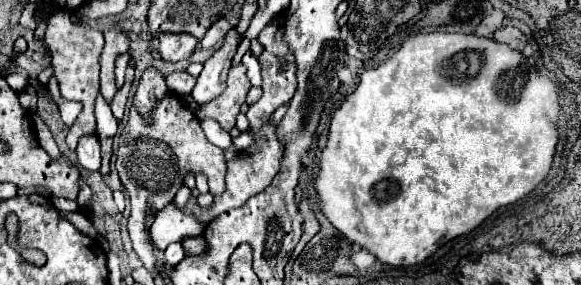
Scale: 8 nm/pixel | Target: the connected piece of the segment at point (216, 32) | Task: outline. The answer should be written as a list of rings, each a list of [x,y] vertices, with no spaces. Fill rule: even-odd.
[[[222,18],[222,20],[218,20],[218,22],[214,22],[214,24],[210,26],[210,30],[206,32],[206,36],[204,36],[204,40],[200,42],[200,46],[202,46],[202,48],[212,48],[212,46],[216,46],[218,40],[222,40],[222,38],[226,36],[226,32],[228,32],[228,20]]]

